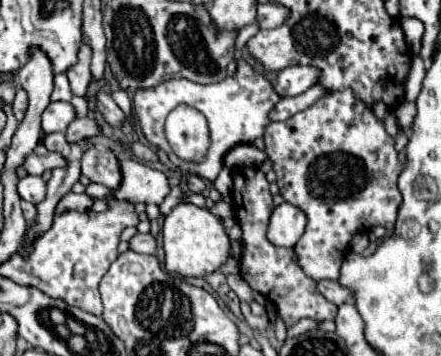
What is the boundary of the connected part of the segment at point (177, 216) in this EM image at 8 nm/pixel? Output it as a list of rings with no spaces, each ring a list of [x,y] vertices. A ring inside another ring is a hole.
[[[191,203],[177,205],[163,223],[163,249],[165,249],[165,269],[169,273],[179,273],[183,277],[205,277],[223,267],[229,259],[231,239],[225,233],[221,219],[211,215],[207,209],[199,209]]]

